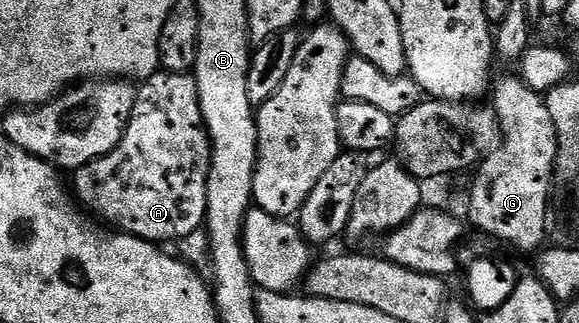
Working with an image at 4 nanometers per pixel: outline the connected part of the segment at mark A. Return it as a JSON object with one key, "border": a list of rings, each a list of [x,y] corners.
{"border":[[[161,69],[137,90],[136,109],[119,145],[108,155],[87,163],[75,172],[74,195],[97,220],[103,221],[109,228],[147,239],[149,243],[172,245],[205,226],[206,185],[210,164],[212,138],[204,123],[195,74]]]}

